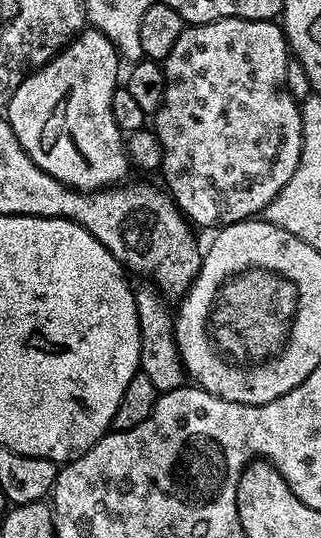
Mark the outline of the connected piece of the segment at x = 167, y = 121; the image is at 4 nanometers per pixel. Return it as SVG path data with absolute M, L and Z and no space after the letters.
M217 19L211 23L196 23L187 26L180 33L180 37L176 37L176 45L172 45L172 53L168 53L164 61L166 68L164 102L152 116L152 130L162 146L160 175L166 178L165 190L191 224L199 228L202 226L221 229L233 223L241 223L243 219L257 216L265 212L266 206L273 201L276 193L280 193L280 189L288 185L288 177L296 173L296 165L300 161L302 152L302 108L299 100L294 99L286 88L287 62L286 33L277 22L268 19Z

